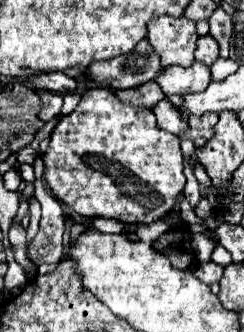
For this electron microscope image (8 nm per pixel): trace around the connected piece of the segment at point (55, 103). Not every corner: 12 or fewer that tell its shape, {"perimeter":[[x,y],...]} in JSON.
{"perimeter":[[38,92],[38,118],[50,122],[60,114],[62,96]]}

